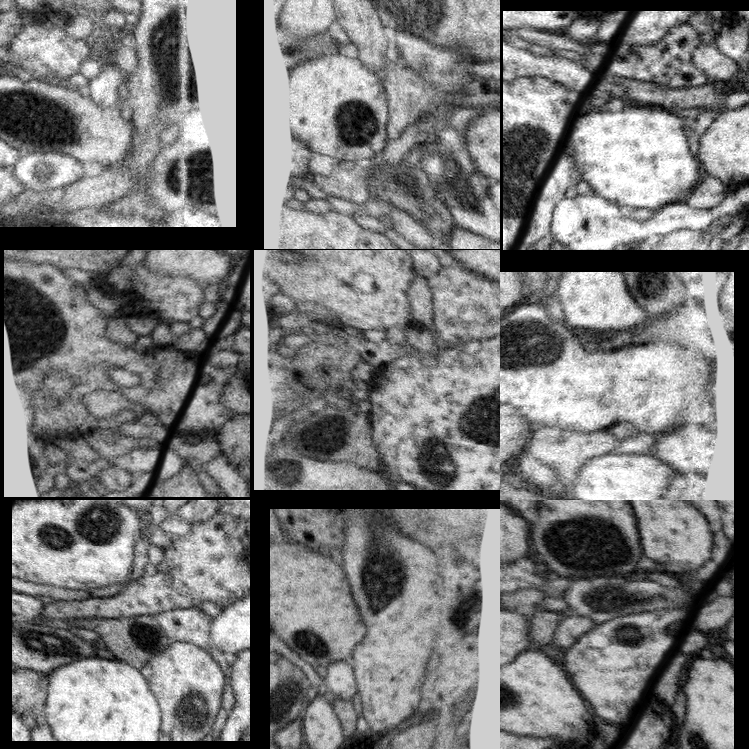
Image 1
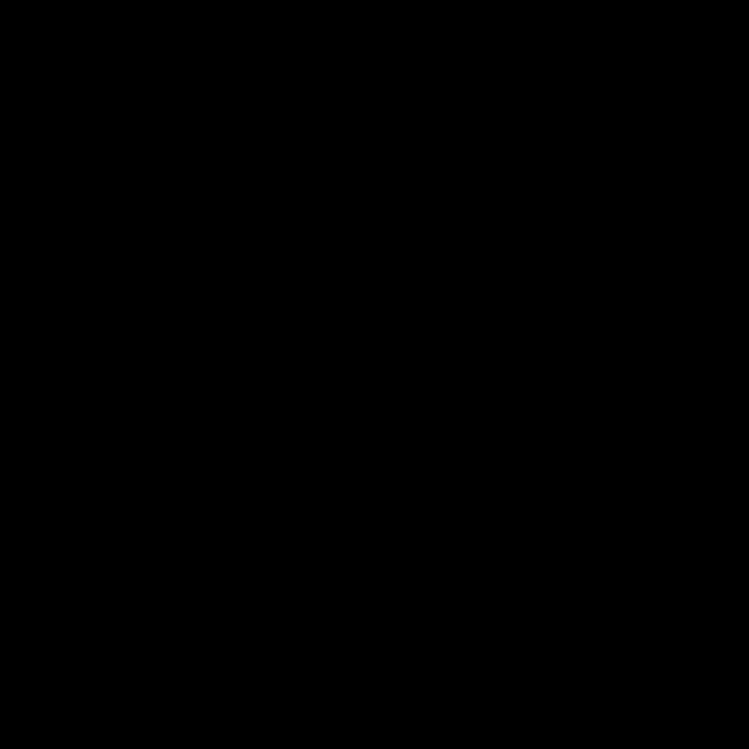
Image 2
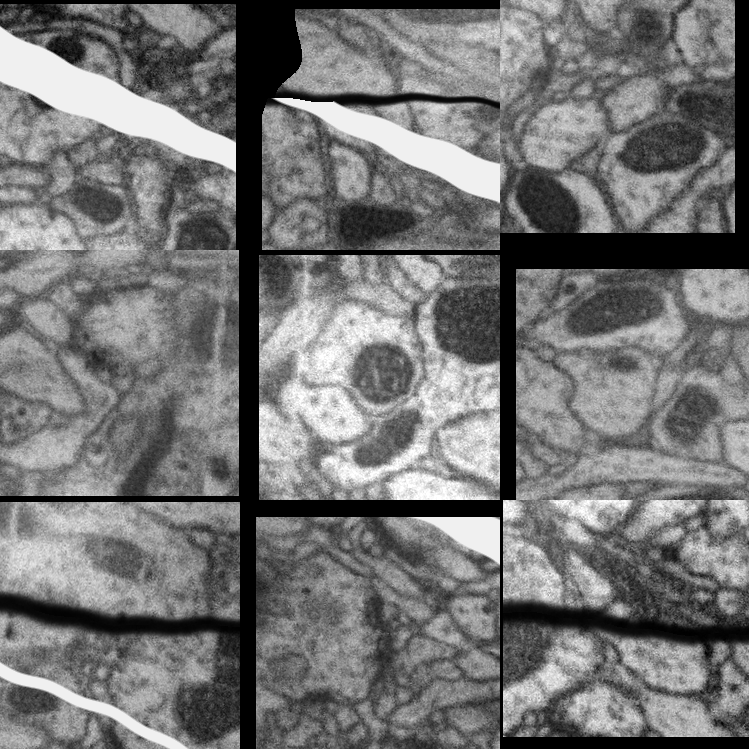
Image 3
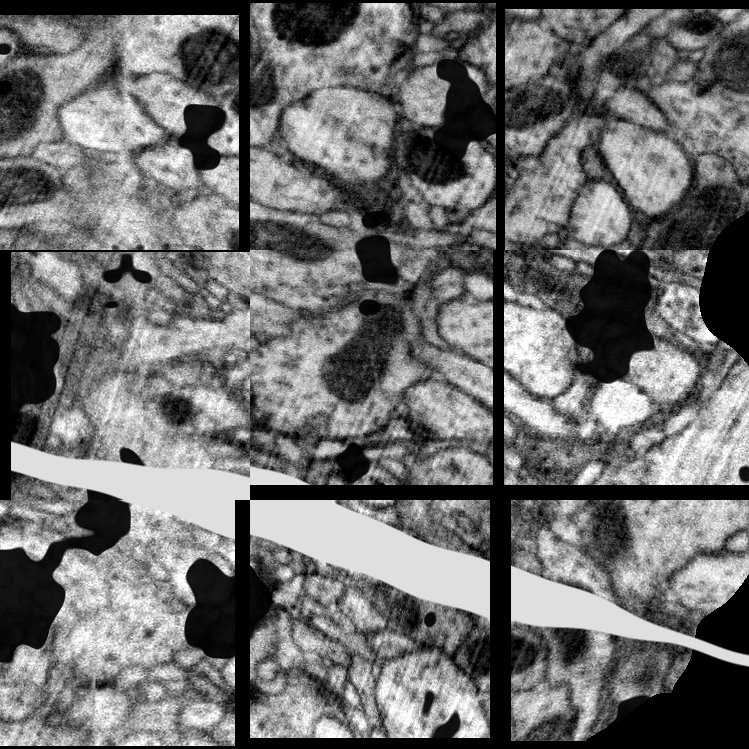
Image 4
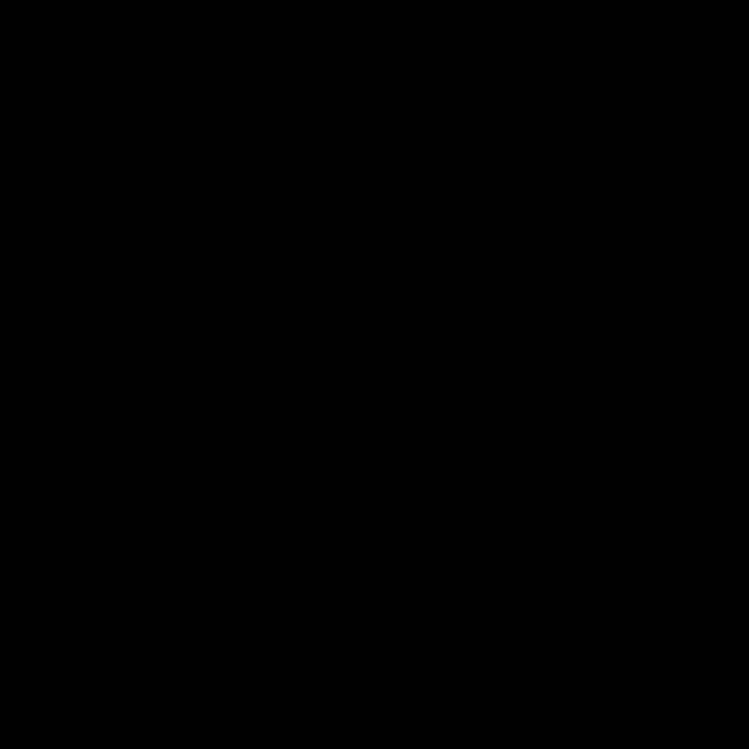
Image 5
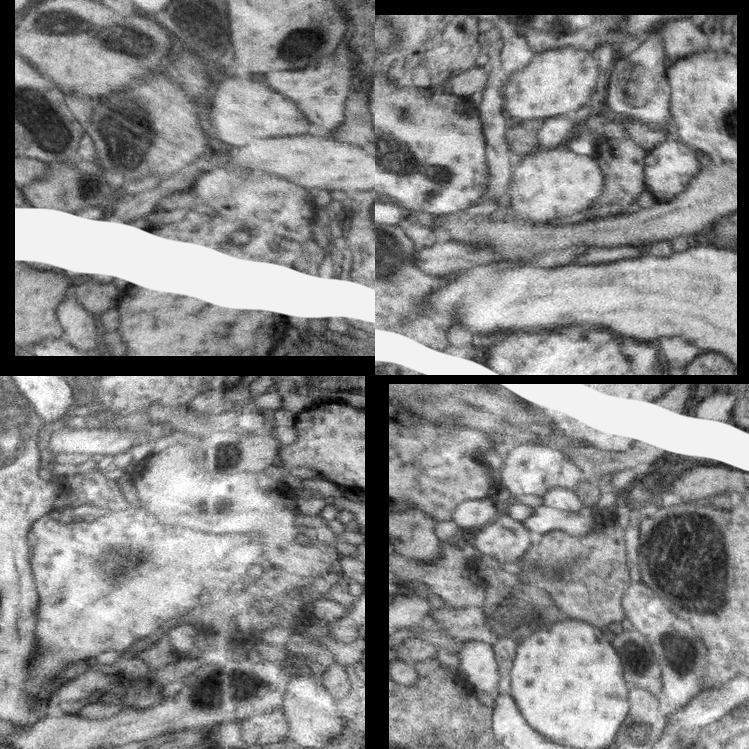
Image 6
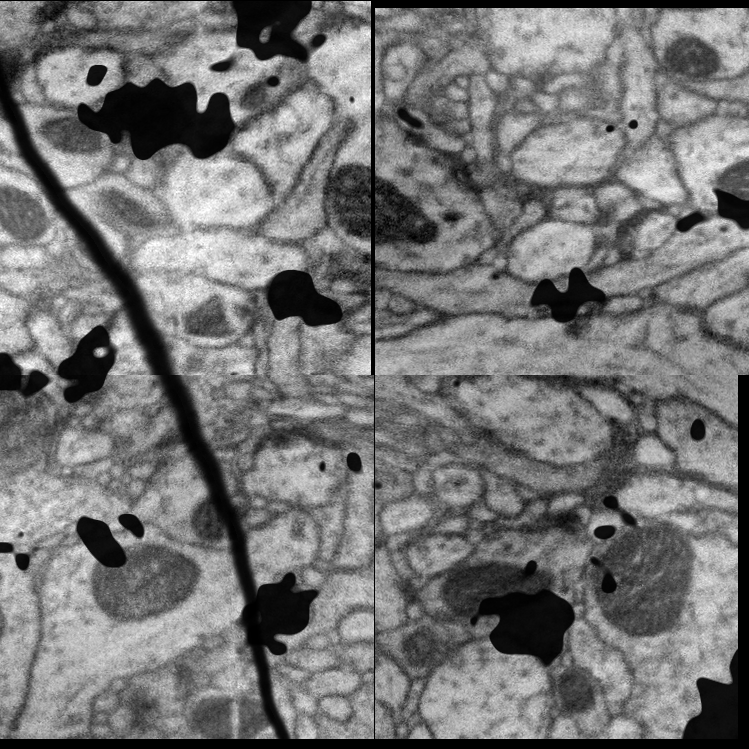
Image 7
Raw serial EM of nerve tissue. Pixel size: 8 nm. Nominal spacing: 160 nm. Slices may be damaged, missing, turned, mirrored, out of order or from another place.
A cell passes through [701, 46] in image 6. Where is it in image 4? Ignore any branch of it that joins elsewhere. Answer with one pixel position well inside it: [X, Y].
[629, 104]

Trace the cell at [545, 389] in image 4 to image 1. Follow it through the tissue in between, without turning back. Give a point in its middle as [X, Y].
[637, 156]

